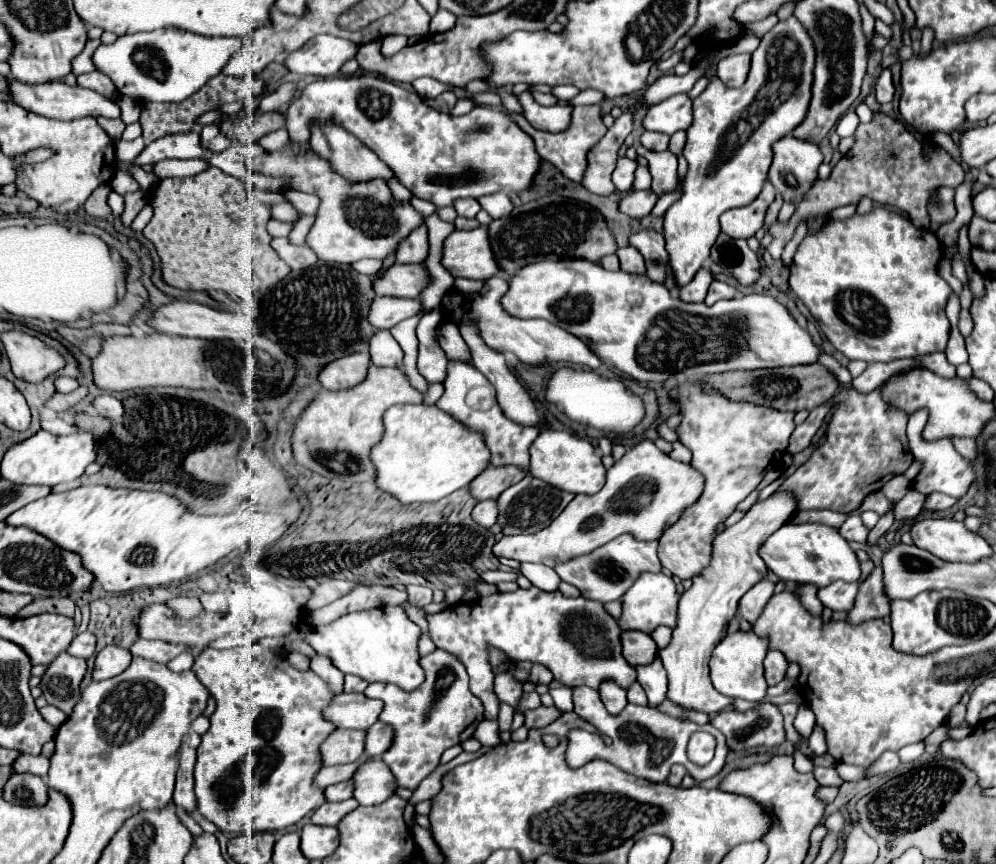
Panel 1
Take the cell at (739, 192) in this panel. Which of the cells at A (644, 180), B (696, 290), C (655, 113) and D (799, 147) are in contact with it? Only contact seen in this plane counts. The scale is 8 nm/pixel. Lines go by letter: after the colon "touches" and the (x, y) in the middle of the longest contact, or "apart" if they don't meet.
A: apart
B: touches (692, 278)
C: touches (691, 123)
D: touches (772, 153)

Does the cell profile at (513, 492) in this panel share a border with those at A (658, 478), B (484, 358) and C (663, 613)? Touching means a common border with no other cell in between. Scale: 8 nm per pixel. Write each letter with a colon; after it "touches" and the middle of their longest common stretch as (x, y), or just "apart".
A: touches (543, 527)
B: apart
C: apart

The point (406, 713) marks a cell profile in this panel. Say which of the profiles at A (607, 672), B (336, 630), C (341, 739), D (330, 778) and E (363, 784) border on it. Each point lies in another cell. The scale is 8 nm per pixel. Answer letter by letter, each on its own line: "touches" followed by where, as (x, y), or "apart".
A: touches (468, 677)
B: touches (398, 686)
C: apart
D: apart
E: touches (390, 770)

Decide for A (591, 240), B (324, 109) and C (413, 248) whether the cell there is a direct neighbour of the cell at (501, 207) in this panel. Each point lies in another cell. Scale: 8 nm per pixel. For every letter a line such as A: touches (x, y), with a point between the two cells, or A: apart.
A: touches (505, 216)
B: touches (493, 193)
C: apart

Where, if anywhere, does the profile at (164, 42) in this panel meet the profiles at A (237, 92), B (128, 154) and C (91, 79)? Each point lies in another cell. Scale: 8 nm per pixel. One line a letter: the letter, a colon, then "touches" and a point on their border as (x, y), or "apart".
A: touches (186, 98)
B: apart
C: touches (110, 79)

